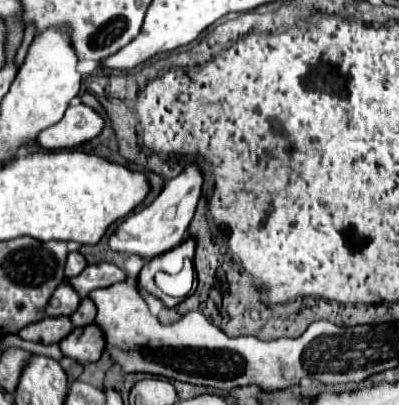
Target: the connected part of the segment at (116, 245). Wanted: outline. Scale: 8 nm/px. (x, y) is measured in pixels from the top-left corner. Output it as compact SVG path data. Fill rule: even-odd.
M186 164L176 178L166 182L164 190L150 206L146 206L142 212L132 212L118 224L116 232L110 236L110 248L120 254L138 254L146 260L152 260L154 256L178 246L188 234L188 226L194 218L196 204L202 196L202 184L202 170L196 164Z

